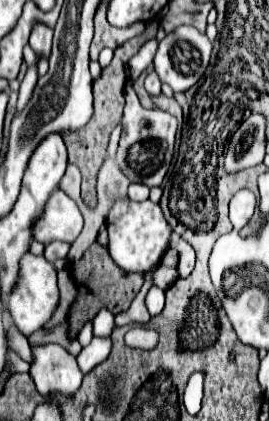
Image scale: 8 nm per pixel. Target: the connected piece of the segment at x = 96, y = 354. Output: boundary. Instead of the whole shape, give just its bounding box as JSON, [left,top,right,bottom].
[77,338,111,374]

